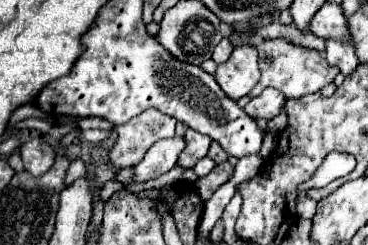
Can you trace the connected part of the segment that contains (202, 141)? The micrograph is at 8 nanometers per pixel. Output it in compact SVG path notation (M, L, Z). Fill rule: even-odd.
M188 130L188 142L186 142L186 148L182 150L182 154L178 158L178 164L184 168L192 168L194 162L198 162L208 152L210 142L212 142L210 136L204 136L196 130Z

